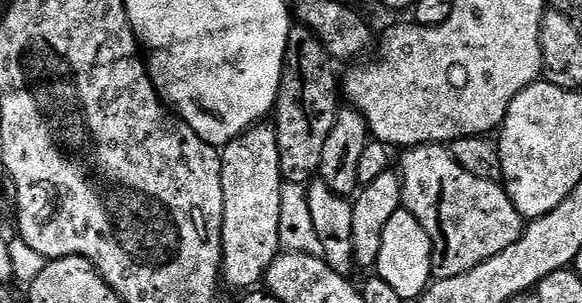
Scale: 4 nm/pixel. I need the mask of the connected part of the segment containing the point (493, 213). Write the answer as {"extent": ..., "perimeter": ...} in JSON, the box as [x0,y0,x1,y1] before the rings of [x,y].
{"extent":[399,144,523,279],"perimeter":[[[445,144],[410,146],[402,154],[405,155],[401,158],[399,173],[403,209],[411,212],[411,216],[415,216],[419,224],[423,224],[431,240],[431,268],[434,279],[463,276],[471,272],[471,268],[491,260],[491,256],[499,256],[503,248],[511,248],[511,244],[519,240],[523,219],[515,204],[511,204],[509,194],[501,182],[479,180],[479,176],[471,176],[467,168],[459,166],[452,149]]]}

